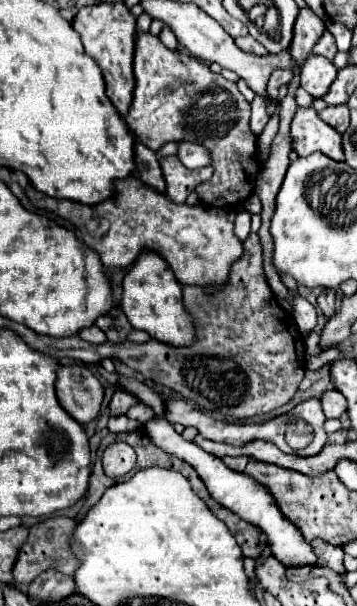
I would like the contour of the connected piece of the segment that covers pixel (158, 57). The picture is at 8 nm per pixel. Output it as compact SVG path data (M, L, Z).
M152 33L136 35L134 77L136 77L136 87L132 95L132 105L124 119L128 127L134 131L134 135L144 145L148 145L152 151L158 151L168 141L202 143L212 155L214 175L210 181L204 181L202 185L198 185L200 201L216 209L240 207L254 191L256 177L262 169L262 161L256 159L258 157L258 137L250 129L250 103L238 91L236 83L224 79L220 73L212 73L208 63L198 61L192 55L184 55L180 51L172 51L164 47L164 43Z

